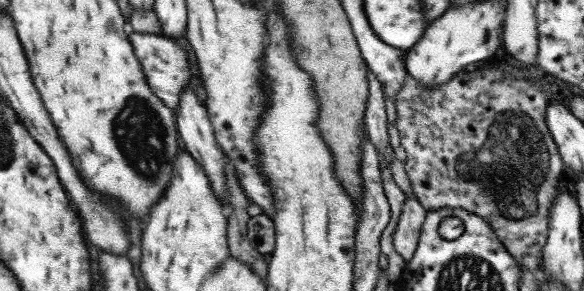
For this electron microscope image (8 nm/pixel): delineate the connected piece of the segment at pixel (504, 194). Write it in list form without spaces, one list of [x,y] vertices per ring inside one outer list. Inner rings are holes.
[[[487,65],[486,67],[475,66],[465,69],[455,75],[447,84],[427,86],[425,83],[415,79],[411,73],[407,75],[407,81],[401,89],[401,93],[396,96],[395,107],[397,110],[396,127],[400,133],[400,143],[405,149],[408,157],[406,158],[406,172],[411,179],[414,194],[419,198],[420,204],[429,212],[443,208],[463,208],[471,213],[487,219],[495,233],[506,245],[514,258],[521,265],[525,266],[534,275],[537,275],[538,268],[541,268],[542,250],[545,248],[547,236],[549,236],[550,210],[553,207],[555,193],[555,184],[557,176],[561,172],[561,158],[557,146],[550,134],[546,124],[546,105],[545,104],[545,85],[535,83],[534,78],[531,81],[525,77],[515,77],[507,75],[505,71]]]

